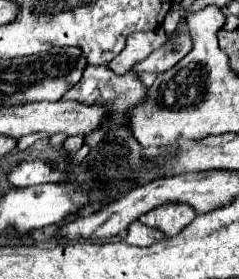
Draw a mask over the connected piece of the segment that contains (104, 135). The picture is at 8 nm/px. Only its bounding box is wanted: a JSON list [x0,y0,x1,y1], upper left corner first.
[61,65,147,201]

